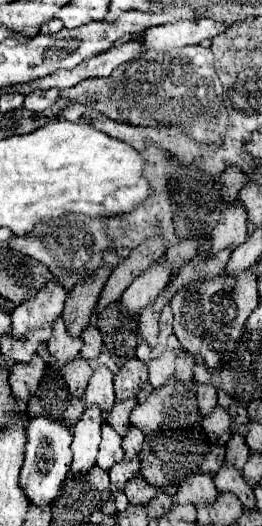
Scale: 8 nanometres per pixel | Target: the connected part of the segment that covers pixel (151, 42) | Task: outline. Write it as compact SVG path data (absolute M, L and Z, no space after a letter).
M195 18L195 20L179 20L167 26L155 26L145 30L143 46L145 50L171 50L181 48L187 44L199 44L205 38L213 38L221 34L227 26L217 24L209 18Z

